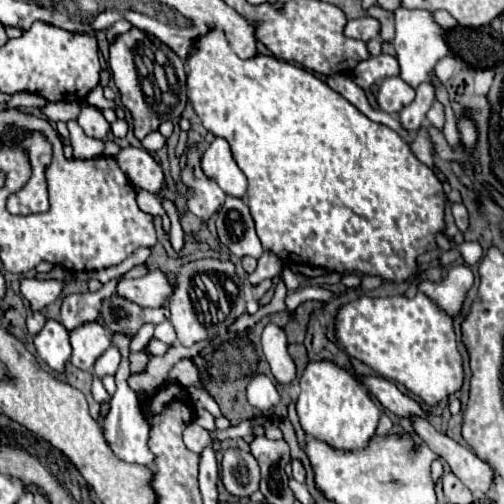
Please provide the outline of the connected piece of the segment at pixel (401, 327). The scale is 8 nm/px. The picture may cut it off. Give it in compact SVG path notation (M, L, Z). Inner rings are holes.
M423 293L411 299L395 295L349 301L335 315L335 335L349 357L363 361L381 377L405 385L425 405L437 405L463 385L463 357L457 349L453 321Z

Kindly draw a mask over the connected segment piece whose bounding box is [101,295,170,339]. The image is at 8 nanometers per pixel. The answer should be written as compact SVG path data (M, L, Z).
M111 295L109 299L101 301L101 319L105 329L109 329L111 333L123 333L131 339L137 335L141 325L145 323L159 325L169 317L170 311L167 307L145 309L119 295Z

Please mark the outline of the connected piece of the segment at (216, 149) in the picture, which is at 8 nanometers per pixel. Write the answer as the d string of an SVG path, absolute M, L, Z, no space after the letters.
M215 139L201 157L203 173L213 179L227 195L243 197L247 191L247 177L237 167L229 143L225 139Z

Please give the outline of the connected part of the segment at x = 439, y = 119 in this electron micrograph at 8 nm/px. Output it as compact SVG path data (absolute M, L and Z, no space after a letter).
M435 101L433 105L431 105L431 109L429 109L429 113L427 113L427 119L429 119L429 123L431 125L435 125L435 127L443 127L443 123L445 123L445 111L443 111L443 105L439 103L439 101Z

